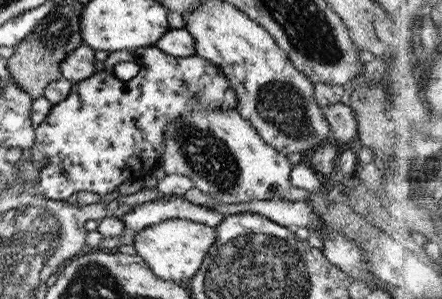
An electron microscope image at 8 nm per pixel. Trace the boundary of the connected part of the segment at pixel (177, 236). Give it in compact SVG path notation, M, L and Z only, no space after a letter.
M176 218L146 226L142 233L135 234L132 243L135 255L142 258L142 262L154 276L177 283L187 282L198 271L202 259L216 239L216 233L210 226Z

